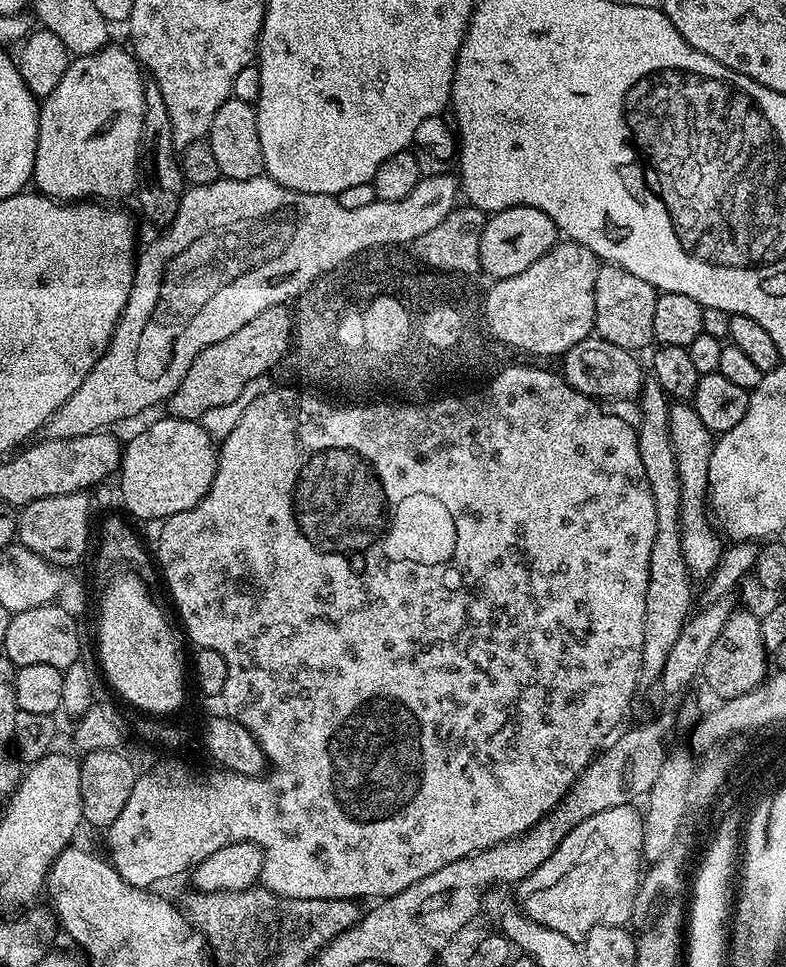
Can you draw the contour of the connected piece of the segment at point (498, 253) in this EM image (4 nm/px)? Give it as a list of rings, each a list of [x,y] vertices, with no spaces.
[[[514,206],[501,212],[491,213],[484,221],[482,246],[478,246],[480,272],[492,276],[493,281],[514,278],[522,270],[534,266],[542,254],[549,252],[558,243],[558,233],[554,222],[542,210],[530,206]]]

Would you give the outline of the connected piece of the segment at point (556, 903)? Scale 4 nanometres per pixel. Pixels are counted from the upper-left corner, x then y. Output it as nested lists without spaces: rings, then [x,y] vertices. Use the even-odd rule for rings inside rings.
[[[633,805],[602,810],[574,826],[558,850],[514,888],[514,899],[534,922],[583,942],[599,924],[627,925],[642,875],[644,817]]]

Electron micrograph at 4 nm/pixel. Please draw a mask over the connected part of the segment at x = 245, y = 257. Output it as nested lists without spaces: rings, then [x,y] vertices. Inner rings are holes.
[[[441,174],[438,176],[425,176],[398,202],[386,202],[385,200],[376,200],[370,206],[362,206],[358,210],[346,210],[346,206],[340,204],[335,196],[323,196],[322,194],[302,194],[298,190],[290,190],[282,186],[277,180],[272,180],[268,175],[255,176],[249,180],[226,180],[218,179],[210,182],[206,186],[191,185],[185,191],[184,197],[180,199],[178,214],[174,214],[174,222],[170,222],[167,228],[159,233],[160,237],[149,246],[148,249],[139,253],[136,261],[136,273],[134,282],[130,286],[130,298],[122,310],[120,320],[116,323],[114,334],[110,338],[108,348],[102,354],[102,358],[86,374],[82,386],[50,414],[50,418],[44,423],[42,436],[45,440],[57,440],[58,438],[82,438],[86,434],[94,434],[111,429],[111,424],[120,424],[123,420],[128,420],[131,416],[136,416],[139,412],[144,412],[147,408],[152,408],[155,404],[163,405],[169,396],[178,390],[182,378],[186,378],[186,370],[190,370],[190,362],[206,350],[206,346],[214,346],[214,342],[222,342],[222,338],[230,338],[234,330],[242,330],[250,318],[258,318],[262,310],[270,310],[270,306],[279,304],[287,305],[297,298],[312,285],[318,277],[323,276],[325,272],[334,270],[339,264],[344,264],[352,257],[357,256],[359,252],[364,252],[368,248],[382,248],[385,246],[408,246],[411,245],[419,236],[426,234],[429,230],[434,230],[452,212],[452,209],[458,204],[458,180],[455,175]]]

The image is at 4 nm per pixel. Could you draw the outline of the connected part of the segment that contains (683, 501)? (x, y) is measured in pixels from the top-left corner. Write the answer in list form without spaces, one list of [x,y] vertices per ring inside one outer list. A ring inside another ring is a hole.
[[[676,402],[669,407],[670,442],[674,446],[674,458],[680,479],[680,534],[682,536],[682,558],[692,578],[707,578],[718,566],[721,558],[722,536],[714,527],[706,511],[708,495],[708,467],[714,443],[714,434],[702,426],[696,409],[688,402]]]

